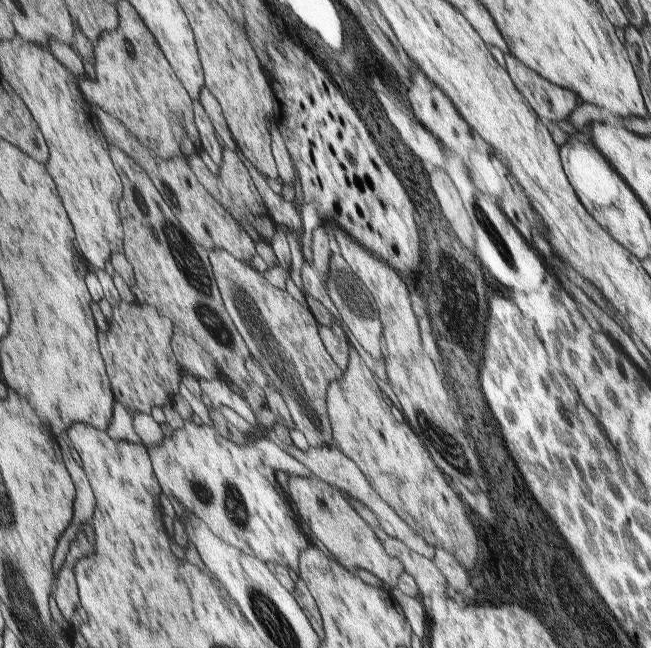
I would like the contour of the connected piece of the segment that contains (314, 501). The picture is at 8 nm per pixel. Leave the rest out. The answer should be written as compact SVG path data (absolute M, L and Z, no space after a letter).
M315 474L310 478L292 475L290 486L292 486L290 494L296 502L299 514L303 516L304 521L309 522L319 542L328 548L328 552L331 552L345 569L351 573L356 569L365 569L392 587L398 584L400 575L405 572L400 560L392 558L384 550L372 528L346 502L346 495L341 490L320 480Z

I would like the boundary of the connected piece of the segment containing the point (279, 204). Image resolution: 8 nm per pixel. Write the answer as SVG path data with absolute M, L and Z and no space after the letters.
M237 148L236 152L238 152L238 154L242 156L242 160L248 164L248 170L250 170L252 176L254 176L254 182L256 182L256 186L258 186L262 198L264 198L264 204L266 204L266 207L270 210L274 222L278 225L284 224L294 233L299 234L302 230L302 219L301 216L298 215L293 203L288 202L283 199L282 196L275 194L271 190L255 165L243 154L240 148Z

